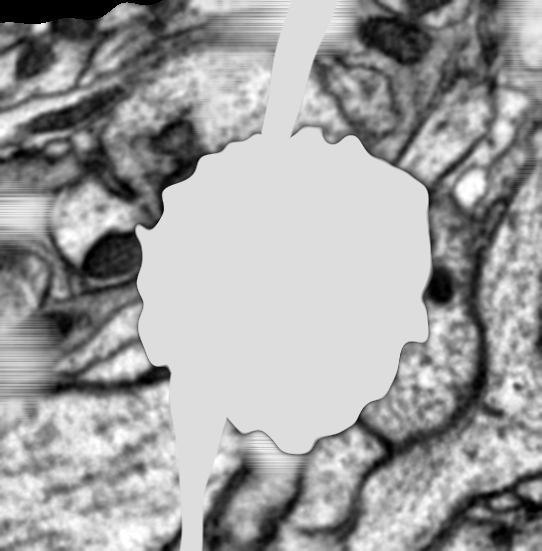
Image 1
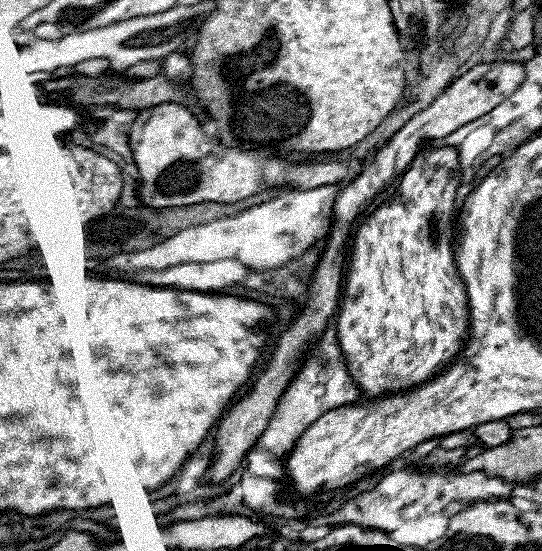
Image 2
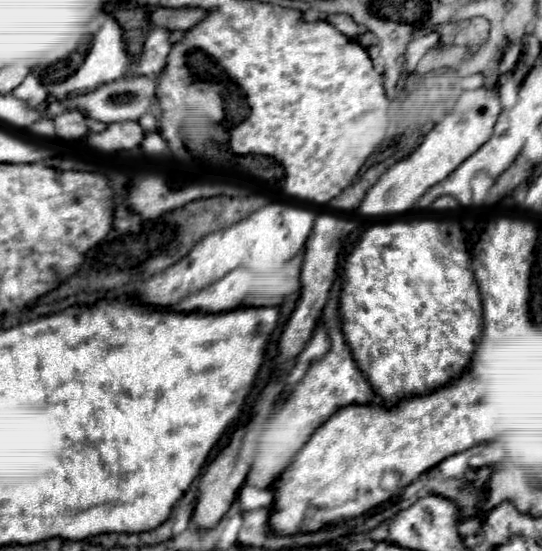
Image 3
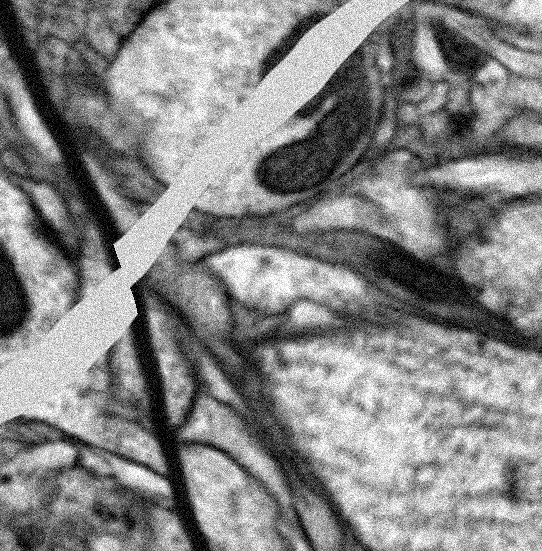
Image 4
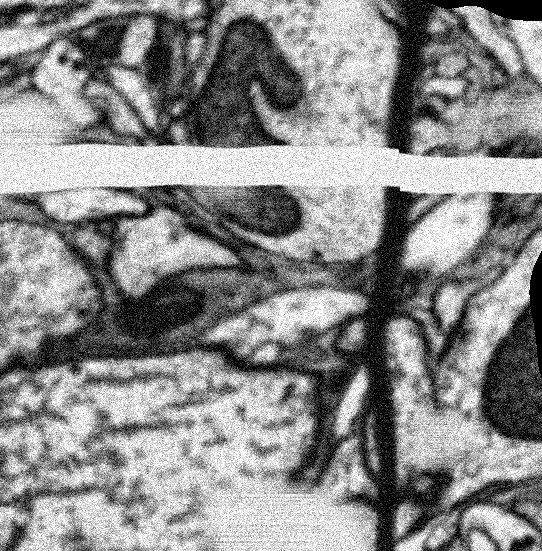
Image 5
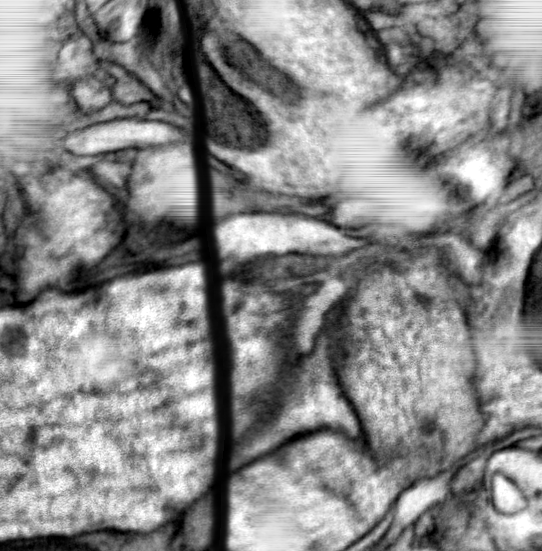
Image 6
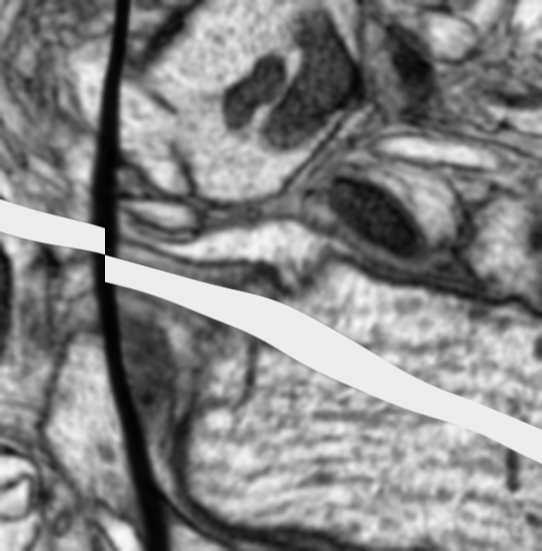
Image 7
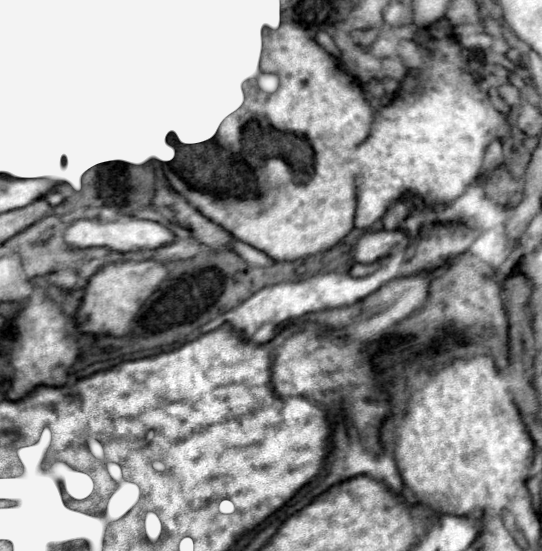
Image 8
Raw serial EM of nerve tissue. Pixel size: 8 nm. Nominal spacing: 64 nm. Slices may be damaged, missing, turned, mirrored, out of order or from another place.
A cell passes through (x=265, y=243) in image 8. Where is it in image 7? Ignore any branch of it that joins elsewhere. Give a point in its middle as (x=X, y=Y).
(x=231, y=31)

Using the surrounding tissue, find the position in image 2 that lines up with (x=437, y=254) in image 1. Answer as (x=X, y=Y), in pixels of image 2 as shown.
(x=435, y=192)

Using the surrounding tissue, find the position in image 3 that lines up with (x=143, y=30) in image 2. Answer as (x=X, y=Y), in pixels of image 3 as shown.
(x=112, y=89)

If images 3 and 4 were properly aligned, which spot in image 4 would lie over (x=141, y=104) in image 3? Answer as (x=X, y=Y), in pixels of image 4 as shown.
(x=394, y=90)

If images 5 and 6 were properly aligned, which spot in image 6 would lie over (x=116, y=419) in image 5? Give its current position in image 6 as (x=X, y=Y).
(x=123, y=347)

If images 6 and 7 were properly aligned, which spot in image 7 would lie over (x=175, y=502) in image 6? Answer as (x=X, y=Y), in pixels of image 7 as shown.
(x=345, y=525)

